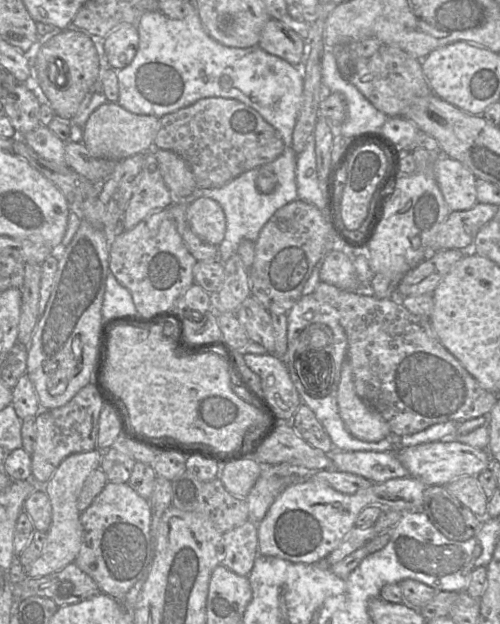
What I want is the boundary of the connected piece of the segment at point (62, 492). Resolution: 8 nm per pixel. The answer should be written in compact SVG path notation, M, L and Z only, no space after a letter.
M94 449L67 456L47 483L40 486L50 499L52 521L46 532L47 537L40 556L31 565L24 567L26 576L30 578L47 576L62 570L68 564L74 563L82 542L81 513L77 507L78 498L87 477L92 471L100 468L103 452Z

